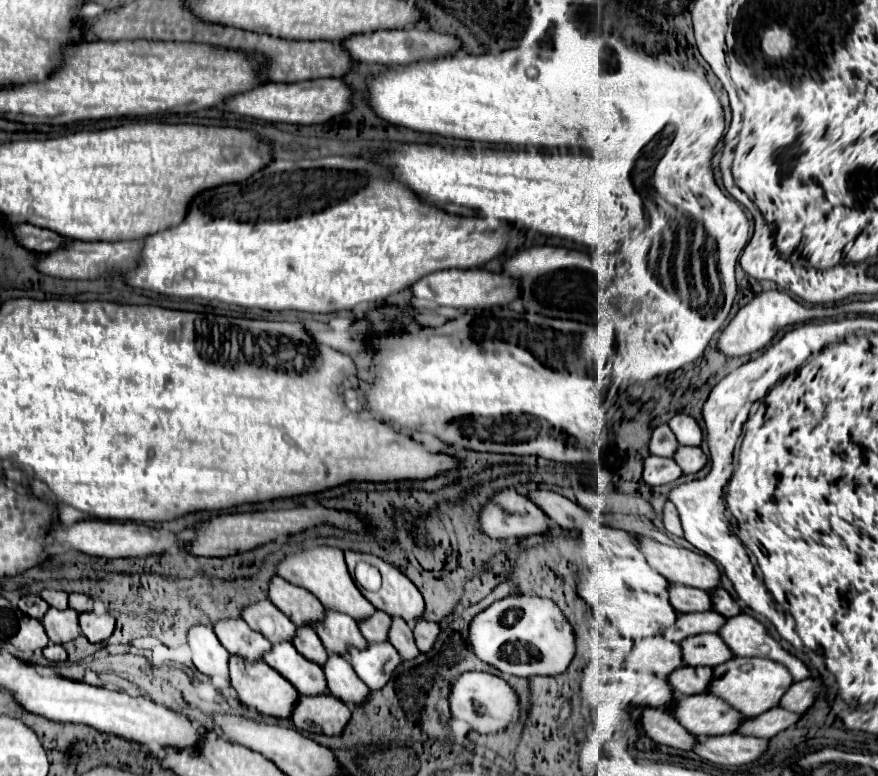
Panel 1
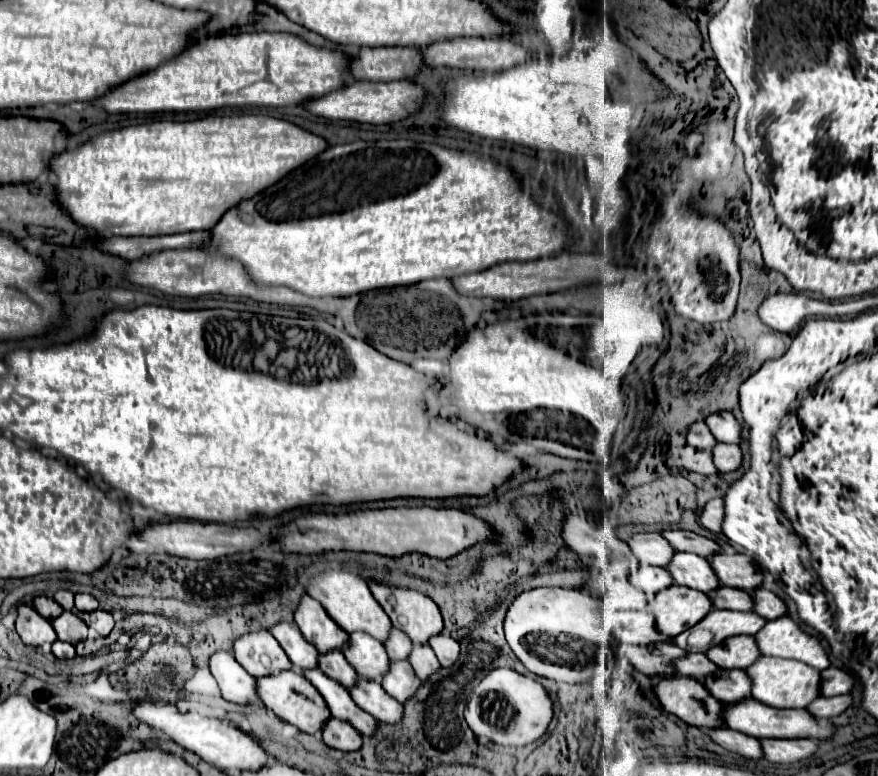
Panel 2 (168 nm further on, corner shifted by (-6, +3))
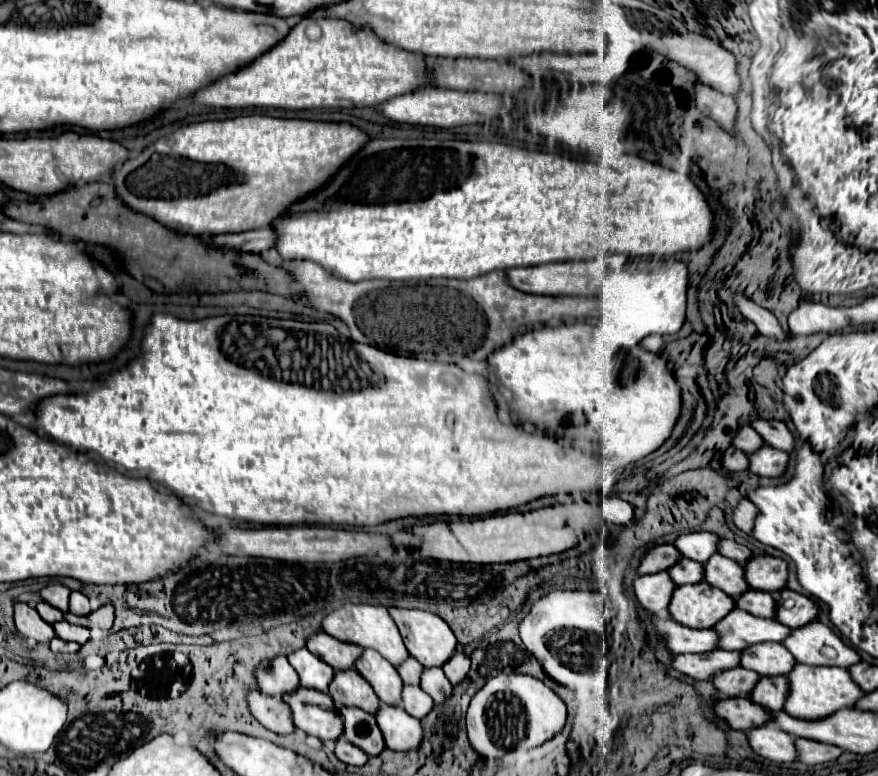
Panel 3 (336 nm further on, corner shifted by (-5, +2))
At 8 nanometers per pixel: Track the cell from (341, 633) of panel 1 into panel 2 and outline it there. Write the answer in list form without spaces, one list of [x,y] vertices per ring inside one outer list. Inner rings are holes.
[[[352,633],[350,641],[340,649],[356,673],[368,681],[382,681],[388,673],[390,659],[380,641],[366,633]]]

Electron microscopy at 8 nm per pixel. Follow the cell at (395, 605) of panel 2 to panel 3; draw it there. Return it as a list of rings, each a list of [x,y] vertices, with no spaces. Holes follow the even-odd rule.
[[[387,608],[393,622],[397,624],[403,642],[413,658],[423,666],[443,666],[455,652],[457,640],[437,614],[427,610],[405,610],[405,608]]]

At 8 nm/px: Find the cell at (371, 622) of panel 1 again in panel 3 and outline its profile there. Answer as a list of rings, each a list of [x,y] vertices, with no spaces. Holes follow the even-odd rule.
[[[409,656],[401,666],[397,666],[397,672],[405,684],[419,684],[421,670],[423,670],[423,666],[413,656]]]

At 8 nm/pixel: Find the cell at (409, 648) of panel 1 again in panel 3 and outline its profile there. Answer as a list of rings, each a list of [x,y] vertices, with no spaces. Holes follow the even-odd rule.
[[[423,668],[421,688],[433,698],[433,702],[445,702],[451,694],[451,682],[443,676],[441,668]]]

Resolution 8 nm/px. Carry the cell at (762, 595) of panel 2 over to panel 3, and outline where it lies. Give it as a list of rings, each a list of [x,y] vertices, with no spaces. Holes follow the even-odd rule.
[[[781,590],[777,598],[777,614],[775,620],[789,626],[789,628],[799,628],[803,624],[813,622],[817,616],[817,606],[811,598],[791,592],[791,590]]]

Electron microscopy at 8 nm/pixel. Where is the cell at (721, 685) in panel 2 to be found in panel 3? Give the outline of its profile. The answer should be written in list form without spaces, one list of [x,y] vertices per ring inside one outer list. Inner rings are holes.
[[[761,676],[757,686],[749,692],[751,702],[765,706],[769,712],[781,710],[783,700],[787,696],[787,680],[783,676]]]

